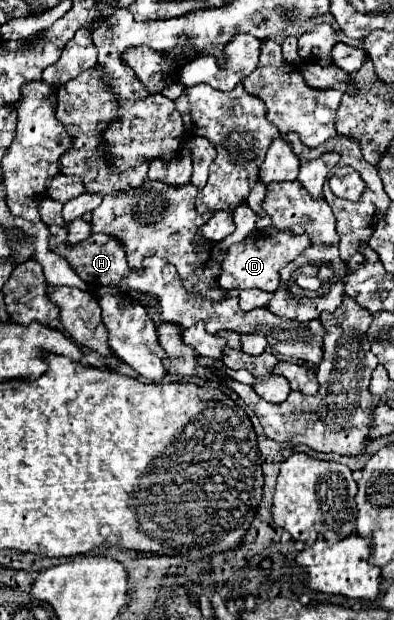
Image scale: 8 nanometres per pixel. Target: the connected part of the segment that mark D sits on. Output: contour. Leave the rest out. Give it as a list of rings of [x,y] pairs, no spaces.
[[[271,226],[255,230],[243,242],[237,242],[227,250],[227,256],[221,264],[219,286],[227,290],[259,288],[275,292],[279,288],[279,270],[291,260],[295,260],[295,256],[299,256],[309,244],[311,242],[307,240],[307,236],[291,236],[291,232],[275,232],[275,228]]]

